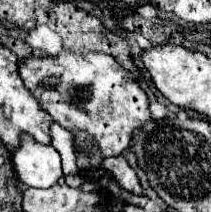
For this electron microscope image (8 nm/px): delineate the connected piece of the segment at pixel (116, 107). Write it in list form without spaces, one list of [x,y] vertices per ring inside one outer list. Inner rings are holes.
[[[63,50],[59,56],[27,58],[19,66],[23,82],[39,98],[41,106],[59,122],[65,130],[87,130],[103,150],[103,156],[119,156],[129,148],[131,138],[151,120],[149,98],[139,82],[109,54],[101,52],[69,52]],[[47,76],[59,76],[61,86],[43,90],[39,82]]]

